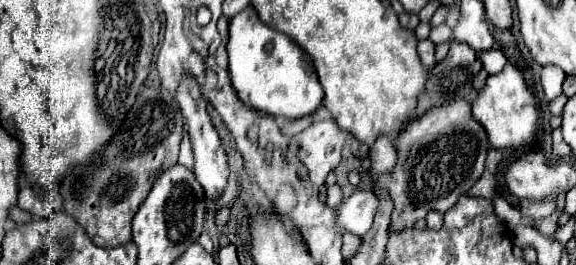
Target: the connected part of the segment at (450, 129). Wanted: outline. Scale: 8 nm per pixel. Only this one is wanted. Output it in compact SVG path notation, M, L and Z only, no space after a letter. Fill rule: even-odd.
M455 99L447 105L433 107L421 119L409 123L399 137L393 139L397 151L397 165L391 173L367 175L373 187L389 189L395 211L391 215L391 229L413 227L417 219L425 219L429 211L441 211L453 207L453 203L465 195L471 185L483 175L483 163L489 149L485 129L471 117L471 103Z

